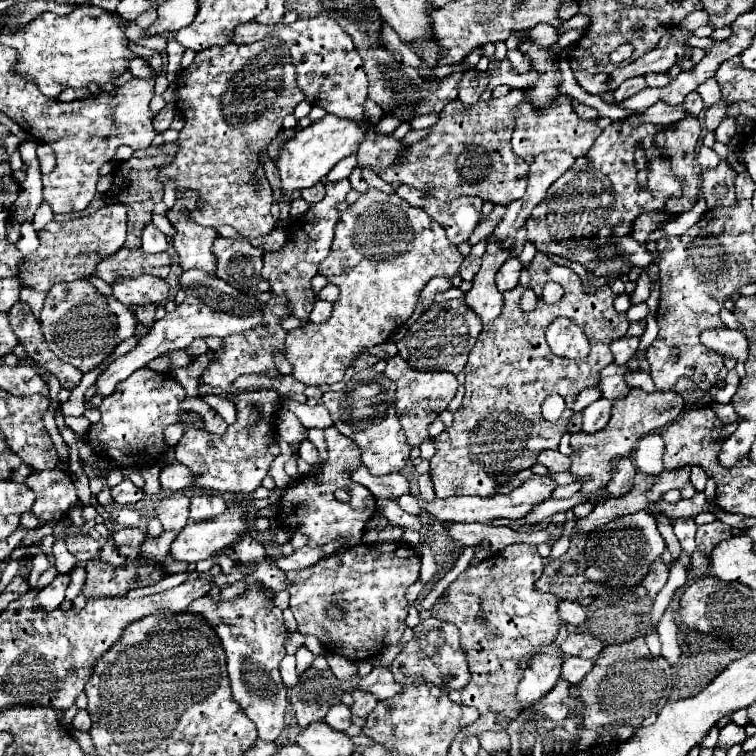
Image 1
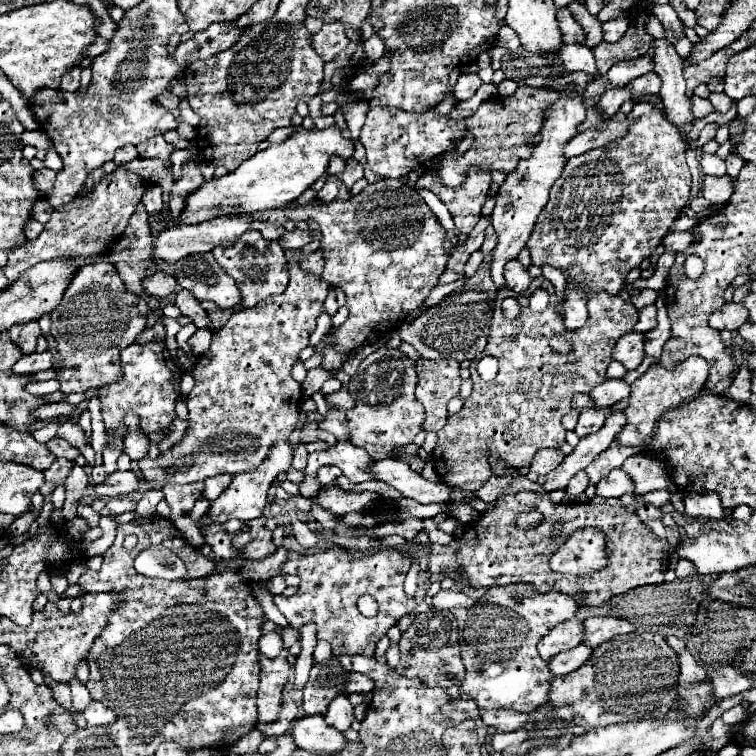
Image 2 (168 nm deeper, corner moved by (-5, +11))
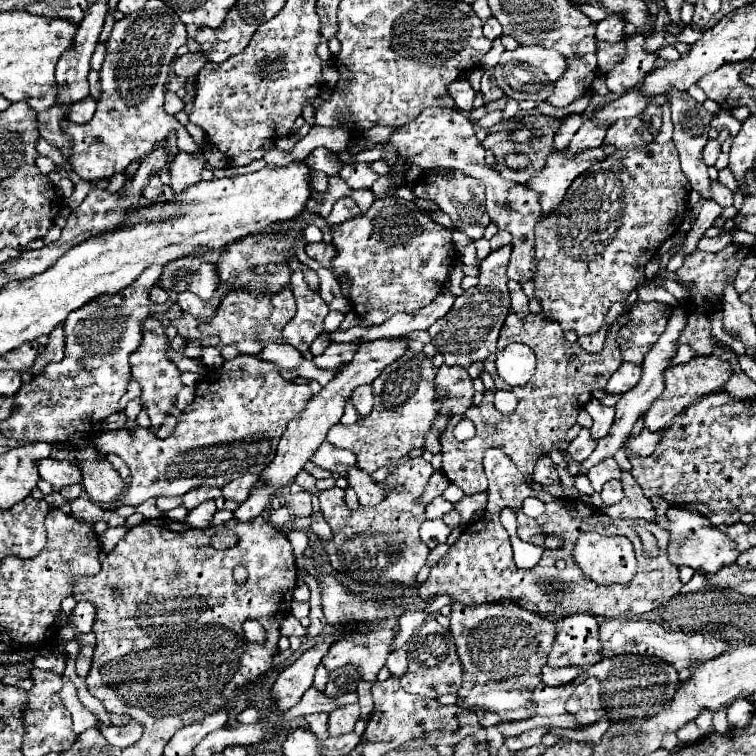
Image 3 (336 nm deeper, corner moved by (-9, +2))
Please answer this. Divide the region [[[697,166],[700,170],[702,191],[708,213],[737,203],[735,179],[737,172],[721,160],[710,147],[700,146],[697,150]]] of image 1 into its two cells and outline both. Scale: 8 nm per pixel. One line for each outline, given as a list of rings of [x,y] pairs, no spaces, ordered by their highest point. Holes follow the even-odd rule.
[[[700,146],[697,150],[697,166],[700,171],[715,170],[715,167],[719,167],[721,159],[714,149],[710,147]]]
[[[721,160],[715,170],[700,171],[702,191],[708,213],[716,209],[733,206],[737,203],[735,195],[735,179],[737,172]]]

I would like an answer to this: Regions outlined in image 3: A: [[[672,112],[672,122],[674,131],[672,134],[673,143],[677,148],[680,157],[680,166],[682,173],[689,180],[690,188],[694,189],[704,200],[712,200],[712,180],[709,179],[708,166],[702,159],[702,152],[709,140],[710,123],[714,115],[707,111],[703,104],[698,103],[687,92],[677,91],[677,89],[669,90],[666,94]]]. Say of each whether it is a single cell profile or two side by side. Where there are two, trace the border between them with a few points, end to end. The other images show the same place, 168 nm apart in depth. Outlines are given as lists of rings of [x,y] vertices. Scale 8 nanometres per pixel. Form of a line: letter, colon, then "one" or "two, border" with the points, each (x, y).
A: one

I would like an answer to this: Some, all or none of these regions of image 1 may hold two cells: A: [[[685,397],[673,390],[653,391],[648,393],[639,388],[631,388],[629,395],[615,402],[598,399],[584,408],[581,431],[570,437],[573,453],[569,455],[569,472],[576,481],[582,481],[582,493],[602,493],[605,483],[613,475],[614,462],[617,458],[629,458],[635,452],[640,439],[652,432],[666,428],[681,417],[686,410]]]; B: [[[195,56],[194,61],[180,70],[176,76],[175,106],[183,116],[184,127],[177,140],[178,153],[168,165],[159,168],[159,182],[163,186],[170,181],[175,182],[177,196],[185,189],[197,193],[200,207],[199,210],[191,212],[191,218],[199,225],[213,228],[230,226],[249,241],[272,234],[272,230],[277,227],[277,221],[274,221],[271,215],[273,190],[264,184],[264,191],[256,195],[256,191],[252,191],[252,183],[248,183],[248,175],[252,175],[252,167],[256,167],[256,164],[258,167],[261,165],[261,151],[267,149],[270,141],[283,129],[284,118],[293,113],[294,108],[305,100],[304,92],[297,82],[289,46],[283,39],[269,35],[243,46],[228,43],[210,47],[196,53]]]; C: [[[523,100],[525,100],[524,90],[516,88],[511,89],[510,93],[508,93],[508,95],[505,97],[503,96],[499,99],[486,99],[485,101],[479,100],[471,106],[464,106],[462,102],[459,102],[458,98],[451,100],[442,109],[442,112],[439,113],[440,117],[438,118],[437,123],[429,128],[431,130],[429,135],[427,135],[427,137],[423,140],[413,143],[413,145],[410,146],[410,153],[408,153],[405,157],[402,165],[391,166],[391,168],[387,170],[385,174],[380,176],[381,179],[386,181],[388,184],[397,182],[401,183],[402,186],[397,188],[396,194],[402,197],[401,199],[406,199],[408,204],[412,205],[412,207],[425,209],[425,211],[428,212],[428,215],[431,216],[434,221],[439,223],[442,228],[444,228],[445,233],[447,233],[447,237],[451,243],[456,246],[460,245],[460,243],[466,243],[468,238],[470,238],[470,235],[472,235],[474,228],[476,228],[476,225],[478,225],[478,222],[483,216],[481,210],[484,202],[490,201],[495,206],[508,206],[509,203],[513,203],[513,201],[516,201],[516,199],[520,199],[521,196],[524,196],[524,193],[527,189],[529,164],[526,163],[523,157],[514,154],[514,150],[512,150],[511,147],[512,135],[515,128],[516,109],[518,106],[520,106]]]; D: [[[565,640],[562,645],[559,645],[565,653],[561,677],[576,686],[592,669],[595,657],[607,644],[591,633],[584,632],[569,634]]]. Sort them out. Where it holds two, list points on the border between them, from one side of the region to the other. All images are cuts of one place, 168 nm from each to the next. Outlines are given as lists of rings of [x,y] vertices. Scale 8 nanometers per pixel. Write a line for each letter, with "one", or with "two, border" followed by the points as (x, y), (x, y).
A: two, border (613, 402), (609, 421), (605, 426), (594, 433), (585, 433), (581, 429)
B: one
C: two, border (402, 184), (428, 192), (438, 201), (450, 201), (462, 195), (479, 196), (485, 201)
D: two, border (565, 656), (579, 655), (593, 660)

